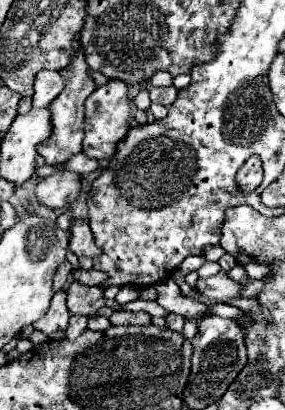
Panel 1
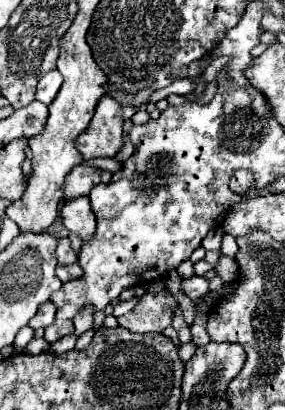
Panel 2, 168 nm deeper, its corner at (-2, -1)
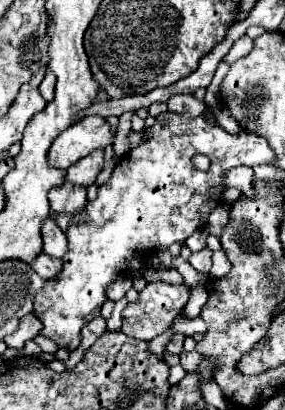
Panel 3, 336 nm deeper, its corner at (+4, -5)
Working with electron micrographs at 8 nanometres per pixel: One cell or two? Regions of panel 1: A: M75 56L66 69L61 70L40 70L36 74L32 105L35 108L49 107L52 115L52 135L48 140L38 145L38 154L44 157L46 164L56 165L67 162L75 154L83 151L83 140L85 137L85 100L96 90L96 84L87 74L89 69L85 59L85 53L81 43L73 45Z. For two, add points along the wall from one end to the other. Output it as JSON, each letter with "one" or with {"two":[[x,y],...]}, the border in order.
{"A":{"two":[[62,72],[64,76],[63,88],[49,104],[49,107]]}}

